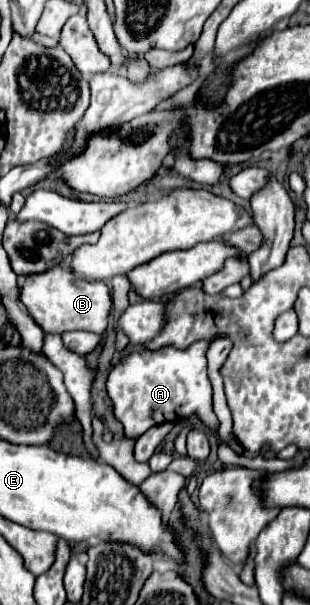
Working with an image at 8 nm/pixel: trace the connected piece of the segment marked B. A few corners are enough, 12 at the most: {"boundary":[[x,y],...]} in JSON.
{"boundary":[[60,266],[24,276],[20,302],[44,332],[104,334],[104,282]]}

